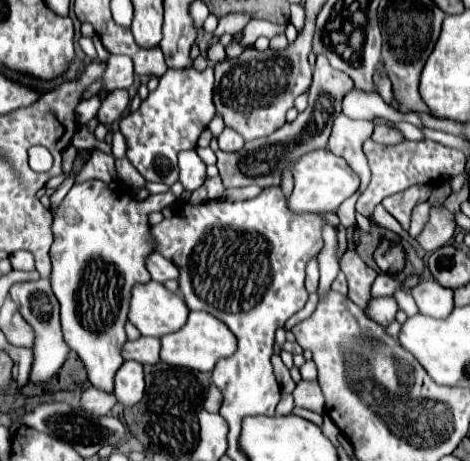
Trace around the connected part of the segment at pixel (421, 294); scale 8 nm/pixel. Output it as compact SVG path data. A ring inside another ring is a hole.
M422 280L410 290L418 312L432 318L446 318L454 308L452 290L440 286L436 280Z

